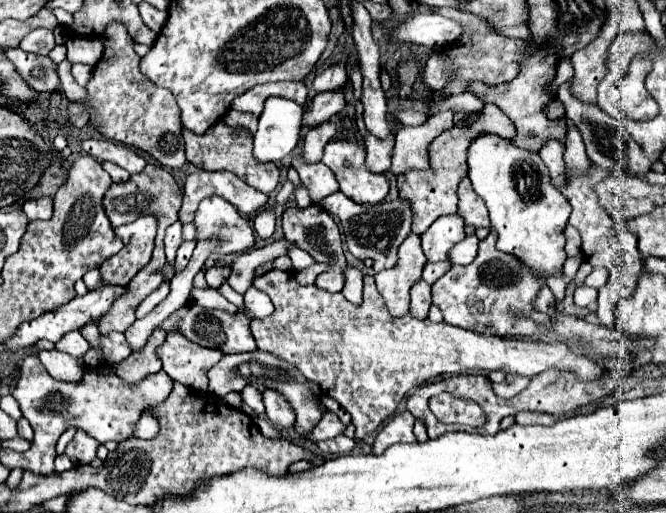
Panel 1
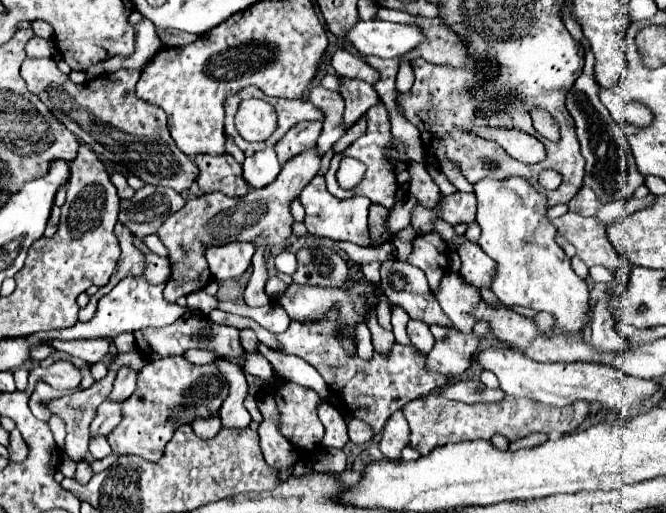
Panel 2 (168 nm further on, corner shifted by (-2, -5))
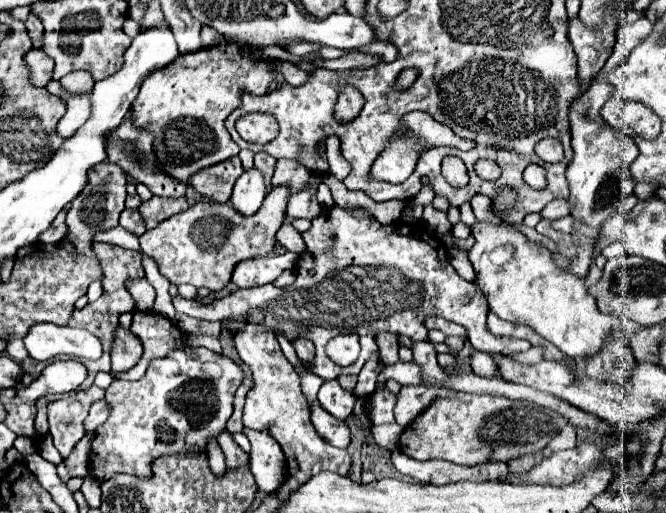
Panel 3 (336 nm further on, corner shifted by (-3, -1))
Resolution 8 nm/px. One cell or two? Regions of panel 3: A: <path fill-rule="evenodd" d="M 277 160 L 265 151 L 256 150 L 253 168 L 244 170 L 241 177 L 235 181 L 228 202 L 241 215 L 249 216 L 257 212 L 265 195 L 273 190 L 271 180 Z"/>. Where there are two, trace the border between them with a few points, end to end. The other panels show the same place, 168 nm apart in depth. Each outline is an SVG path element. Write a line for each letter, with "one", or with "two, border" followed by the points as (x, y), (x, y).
A: two, border (254, 166), (264, 177), (267, 193)

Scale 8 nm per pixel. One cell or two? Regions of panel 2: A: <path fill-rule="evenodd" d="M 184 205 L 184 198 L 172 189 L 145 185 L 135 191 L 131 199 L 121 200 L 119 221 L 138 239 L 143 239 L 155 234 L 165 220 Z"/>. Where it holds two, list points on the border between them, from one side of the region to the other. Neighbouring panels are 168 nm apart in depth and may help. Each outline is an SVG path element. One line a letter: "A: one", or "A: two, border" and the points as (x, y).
A: one

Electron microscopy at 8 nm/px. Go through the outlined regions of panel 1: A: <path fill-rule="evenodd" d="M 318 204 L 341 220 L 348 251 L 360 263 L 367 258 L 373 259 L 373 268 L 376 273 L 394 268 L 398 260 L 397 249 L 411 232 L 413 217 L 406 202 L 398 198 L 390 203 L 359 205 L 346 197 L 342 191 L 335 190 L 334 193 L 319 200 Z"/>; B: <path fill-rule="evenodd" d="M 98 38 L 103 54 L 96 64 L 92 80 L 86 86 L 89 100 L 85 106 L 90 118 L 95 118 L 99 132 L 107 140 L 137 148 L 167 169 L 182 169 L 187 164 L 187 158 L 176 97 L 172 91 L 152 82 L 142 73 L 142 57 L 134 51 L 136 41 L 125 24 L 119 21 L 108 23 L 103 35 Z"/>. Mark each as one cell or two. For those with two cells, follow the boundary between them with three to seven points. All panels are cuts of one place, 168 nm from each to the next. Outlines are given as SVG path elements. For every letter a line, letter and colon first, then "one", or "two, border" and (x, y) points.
A: one
B: one

